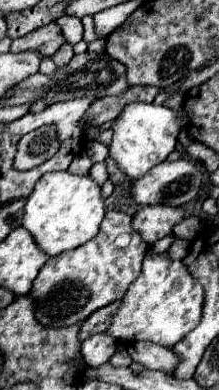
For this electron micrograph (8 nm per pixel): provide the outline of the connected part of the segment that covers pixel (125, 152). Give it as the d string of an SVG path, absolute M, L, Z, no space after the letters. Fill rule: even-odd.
M143 102L129 104L113 124L111 156L119 164L121 172L125 172L131 182L135 182L143 178L153 166L165 162L165 158L175 150L179 130L187 126L189 120L191 118L183 106L173 110L167 106L155 106L155 104L143 104Z

